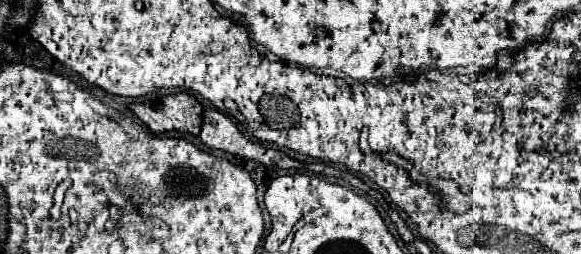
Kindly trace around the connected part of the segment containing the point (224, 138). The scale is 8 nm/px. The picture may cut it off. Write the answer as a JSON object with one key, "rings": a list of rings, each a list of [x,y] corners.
{"rings":[[[206,107],[202,113],[200,141],[212,149],[222,149],[238,157],[254,159],[264,165],[272,165],[272,159],[279,153],[244,137],[230,117],[212,107]]]}

